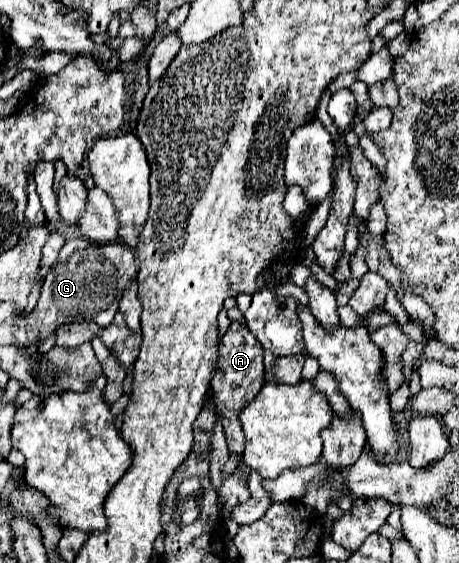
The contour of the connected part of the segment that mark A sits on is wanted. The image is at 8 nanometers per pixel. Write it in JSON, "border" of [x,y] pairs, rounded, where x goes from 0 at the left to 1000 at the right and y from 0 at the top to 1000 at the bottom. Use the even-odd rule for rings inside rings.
{"border":[[[503,572],[499,586],[477,607],[473,661],[468,661],[468,675],[460,689],[464,689],[464,710],[473,721],[473,732],[499,750],[499,753],[486,753],[486,760],[495,774],[495,796],[508,799],[508,810],[529,806],[529,785],[534,785],[516,735],[525,725],[534,725],[534,718],[542,718],[542,710],[551,710],[551,703],[560,703],[560,693],[577,682],[573,664],[577,664],[577,654],[573,654],[569,611],[560,611],[556,597],[542,590],[542,583],[534,583],[534,575]]]}

